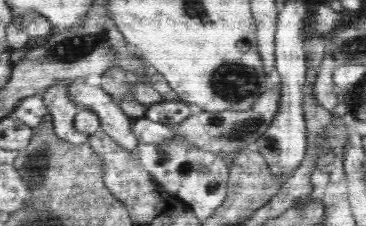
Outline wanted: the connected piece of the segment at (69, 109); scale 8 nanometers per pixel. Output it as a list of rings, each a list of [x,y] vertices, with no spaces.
[[[58,81],[43,94],[42,99],[47,112],[52,116],[57,136],[71,144],[84,144],[88,142],[89,136],[81,134],[75,128],[74,122],[79,108],[68,97],[68,92],[70,92],[68,88],[70,88],[70,81]]]

